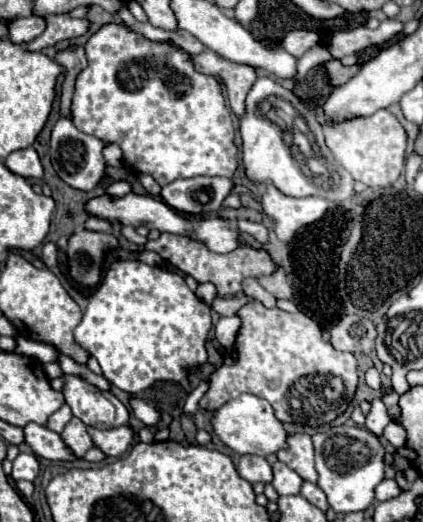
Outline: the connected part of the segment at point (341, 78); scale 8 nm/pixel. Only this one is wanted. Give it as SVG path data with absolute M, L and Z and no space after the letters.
M331 59L327 63L323 63L325 67L325 73L327 73L327 81L331 87L341 87L345 85L357 71L361 71L361 65L351 65L351 67L345 67L339 59Z

